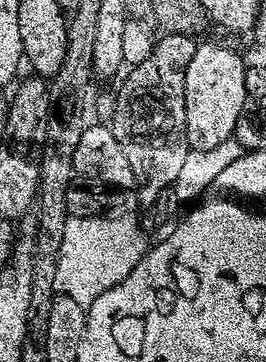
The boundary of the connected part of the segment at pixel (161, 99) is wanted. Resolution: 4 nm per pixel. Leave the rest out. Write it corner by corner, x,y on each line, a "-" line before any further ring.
163,33
149,58
126,73
116,98
110,127
132,167
142,205
153,207
160,192
173,187
191,150
187,136
187,70
197,46
193,35

